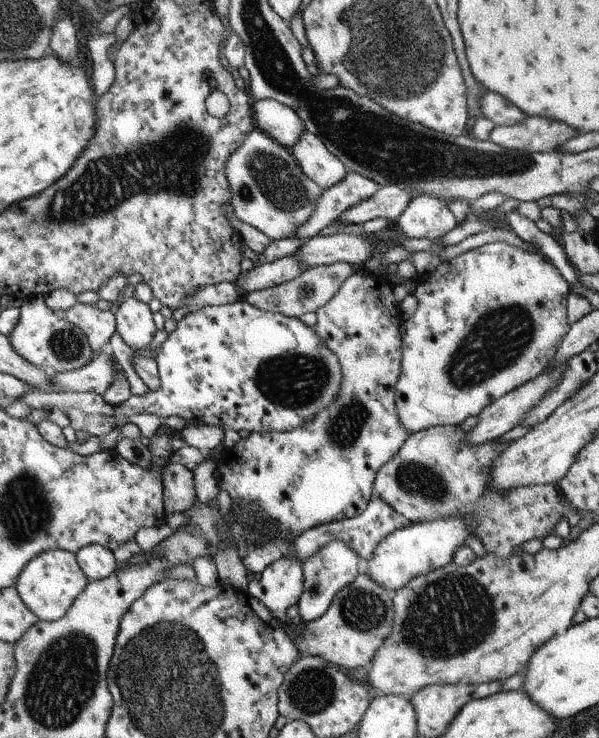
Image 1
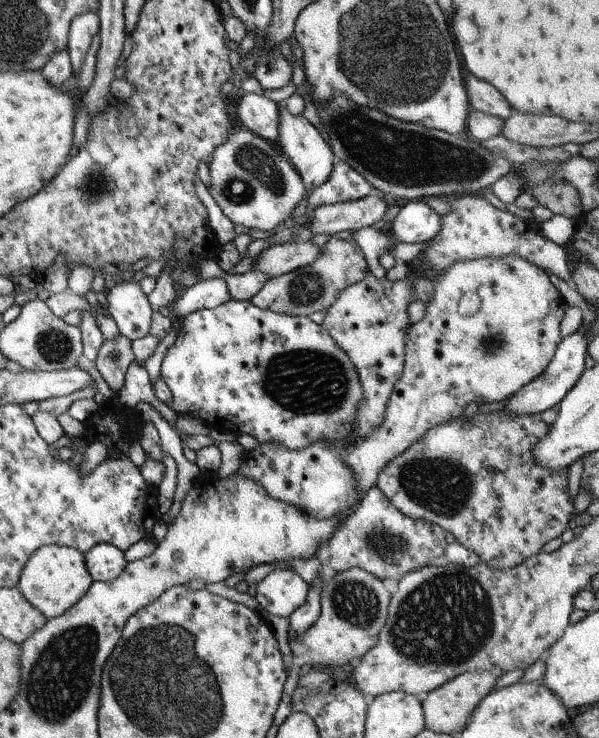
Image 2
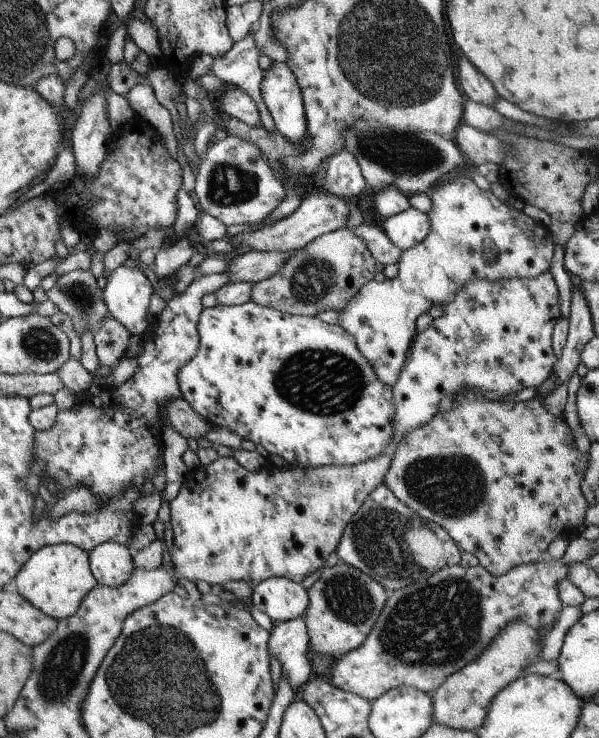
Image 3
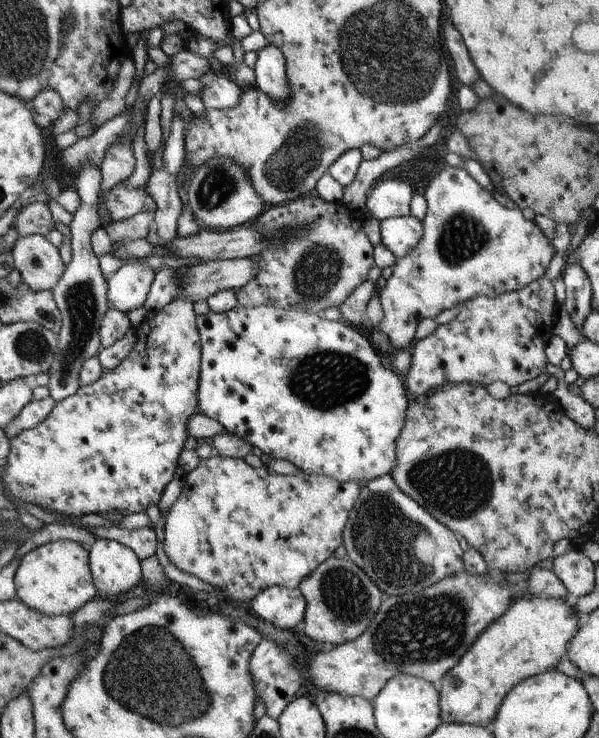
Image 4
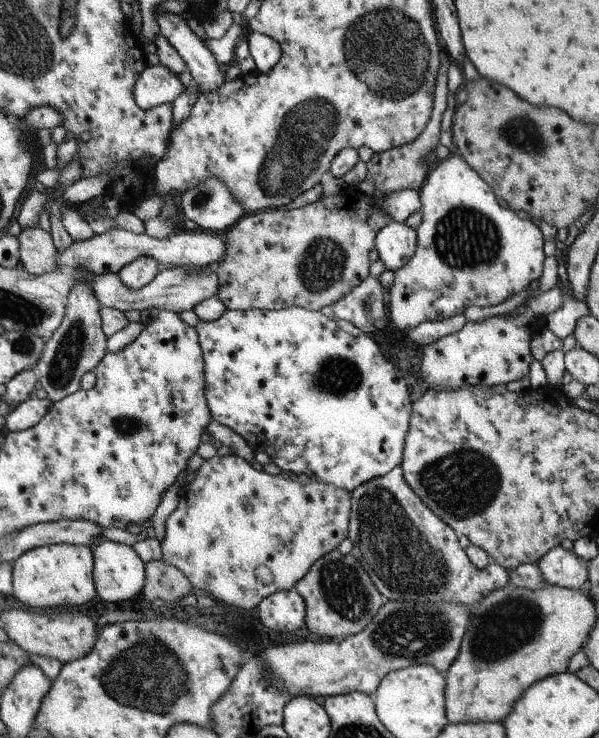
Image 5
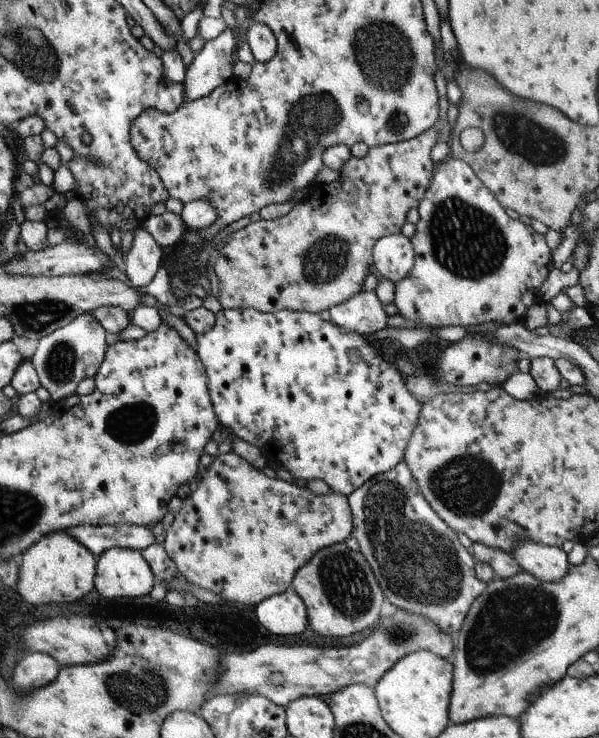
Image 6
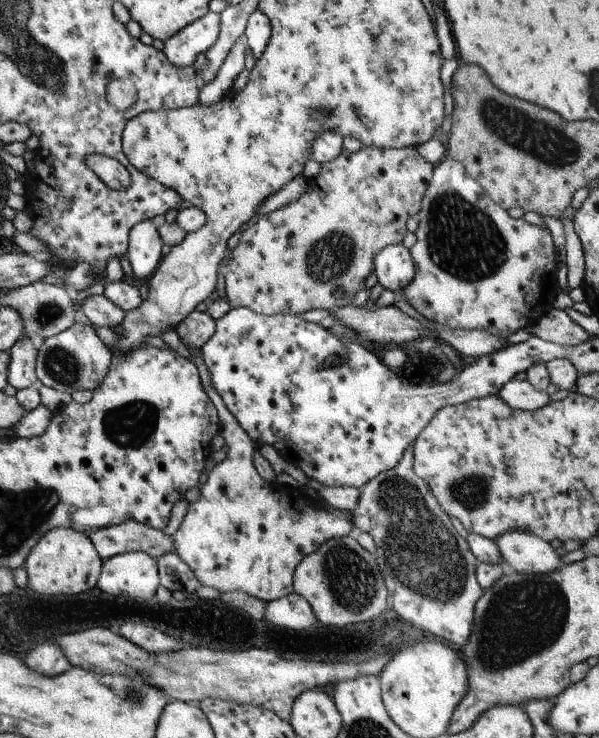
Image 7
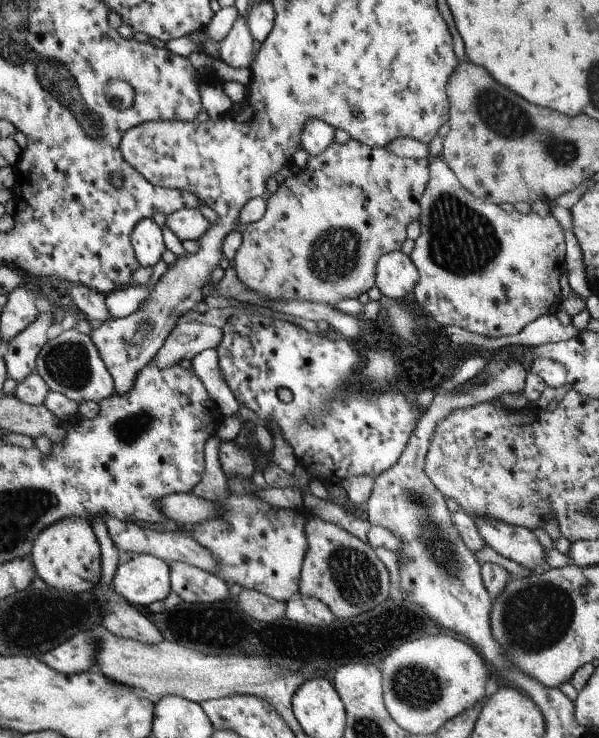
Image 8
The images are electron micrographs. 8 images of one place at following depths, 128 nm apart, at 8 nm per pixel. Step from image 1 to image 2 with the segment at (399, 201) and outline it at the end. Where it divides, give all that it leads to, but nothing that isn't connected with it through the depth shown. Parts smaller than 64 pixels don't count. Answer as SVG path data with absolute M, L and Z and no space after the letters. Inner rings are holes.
M378 191L357 200L321 204L313 210L309 226L312 234L333 235L343 230L370 227L383 218L387 204Z

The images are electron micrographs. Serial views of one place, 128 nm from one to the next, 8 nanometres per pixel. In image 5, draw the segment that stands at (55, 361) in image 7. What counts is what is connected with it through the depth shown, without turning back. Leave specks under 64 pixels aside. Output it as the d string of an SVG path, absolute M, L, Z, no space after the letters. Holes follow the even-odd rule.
M77 267L74 282L66 297L64 316L53 335L44 340L42 358L34 367L37 381L53 404L80 389L80 379L84 373L94 371L95 366L106 354L106 337L100 328L99 310L101 306L92 292L92 276L84 267Z

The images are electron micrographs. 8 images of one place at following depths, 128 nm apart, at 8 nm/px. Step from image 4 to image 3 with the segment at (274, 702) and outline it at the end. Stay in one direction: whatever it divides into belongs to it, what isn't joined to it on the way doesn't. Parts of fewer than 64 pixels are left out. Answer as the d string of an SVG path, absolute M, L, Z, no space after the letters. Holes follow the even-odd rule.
M303 616L281 622L270 632L268 654L277 658L281 675L289 682L293 692L311 679L310 666L305 658L307 645L308 633Z

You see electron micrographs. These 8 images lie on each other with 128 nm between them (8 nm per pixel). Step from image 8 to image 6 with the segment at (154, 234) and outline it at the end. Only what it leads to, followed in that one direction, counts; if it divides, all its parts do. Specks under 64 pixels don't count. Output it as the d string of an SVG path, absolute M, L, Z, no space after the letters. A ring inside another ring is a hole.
M137 226L133 230L131 247L123 255L125 276L133 286L143 288L151 282L157 269L163 266L167 255L168 252L153 240L153 236L143 226Z

